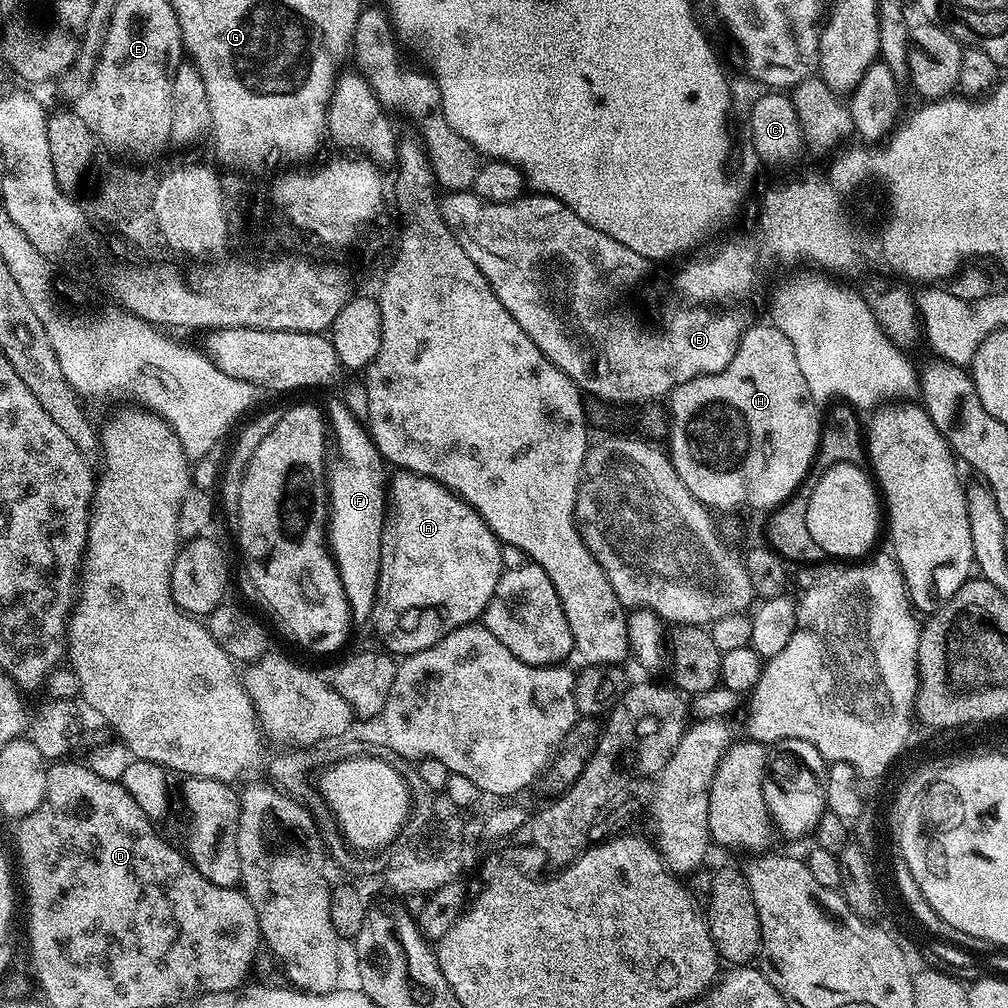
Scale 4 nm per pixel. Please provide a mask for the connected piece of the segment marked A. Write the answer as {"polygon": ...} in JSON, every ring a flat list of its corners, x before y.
{"polygon":[[403,470,391,474,390,518,384,522,376,604,370,620,376,623,376,632,385,644,381,645,389,653,405,657,434,646,434,642,446,634,467,624,475,624,483,617,494,594,494,586,500,581,501,543,470,505,437,480]]}

